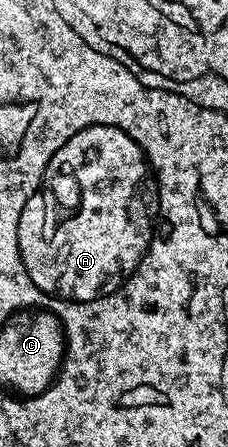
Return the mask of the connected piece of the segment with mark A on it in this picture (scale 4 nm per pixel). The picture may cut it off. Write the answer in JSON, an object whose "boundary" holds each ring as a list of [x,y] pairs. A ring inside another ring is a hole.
{"boundary":[[[94,125],[93,127],[87,127],[86,129],[82,129],[78,133],[74,133],[74,137],[70,137],[70,141],[66,141],[60,149],[56,152],[56,154],[52,155],[52,160],[48,163],[48,170],[44,172],[44,180],[40,182],[40,187],[36,192],[28,198],[26,201],[26,205],[22,209],[22,217],[19,219],[20,228],[18,229],[18,245],[20,246],[20,259],[24,263],[24,268],[26,269],[26,273],[30,277],[30,281],[32,282],[33,288],[37,292],[40,291],[44,295],[57,295],[58,298],[64,299],[63,301],[71,301],[73,303],[89,303],[91,299],[98,299],[101,295],[107,295],[110,291],[117,291],[122,284],[124,284],[125,279],[128,278],[129,275],[135,271],[136,266],[140,264],[140,260],[144,258],[144,254],[148,252],[148,244],[151,243],[152,237],[154,234],[154,223],[152,227],[152,215],[154,219],[154,212],[158,207],[158,195],[155,190],[152,191],[148,187],[140,187],[144,183],[144,178],[150,175],[150,167],[146,162],[146,156],[144,151],[136,142],[131,139],[130,136],[126,134],[125,131],[121,127],[111,127],[110,125]]]}

